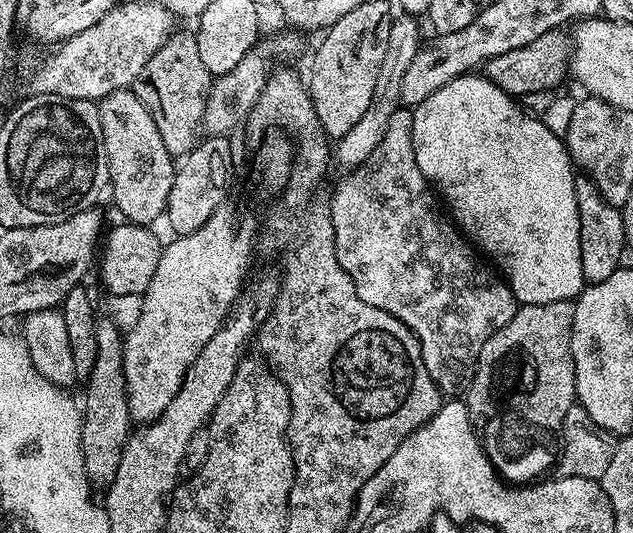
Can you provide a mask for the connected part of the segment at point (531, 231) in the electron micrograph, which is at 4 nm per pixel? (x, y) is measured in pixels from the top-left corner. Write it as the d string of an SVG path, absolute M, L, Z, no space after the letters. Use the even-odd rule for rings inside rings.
M476 75L455 77L438 91L434 91L425 101L415 106L412 114L414 159L418 159L418 167L422 171L422 175L428 180L428 184L432 186L433 190L442 198L451 220L459 226L465 238L481 254L489 253L492 256L493 262L491 261L491 264L498 270L499 276L508 282L510 291L516 296L516 300L520 305L572 301L579 297L580 290L584 288L586 282L582 275L580 220L578 219L578 199L576 198L577 174L575 172L572 173L574 162L572 156L568 153L568 146L561 137L554 135L554 131L550 131L550 127L544 125L543 120L539 116L533 115L521 108L513 98L502 92L487 77L483 75L472 76Z

